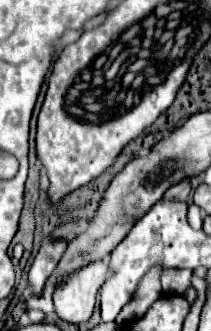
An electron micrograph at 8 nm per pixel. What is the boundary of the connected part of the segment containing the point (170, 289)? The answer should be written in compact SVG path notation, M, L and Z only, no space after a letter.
M164 269L162 271L162 289L166 295L182 295L190 287L192 271L188 269Z

